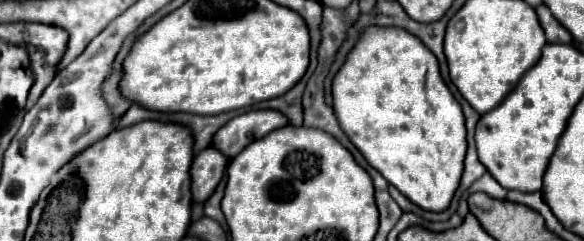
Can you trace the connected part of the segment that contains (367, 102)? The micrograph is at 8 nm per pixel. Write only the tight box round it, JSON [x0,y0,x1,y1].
[332,27,466,211]

